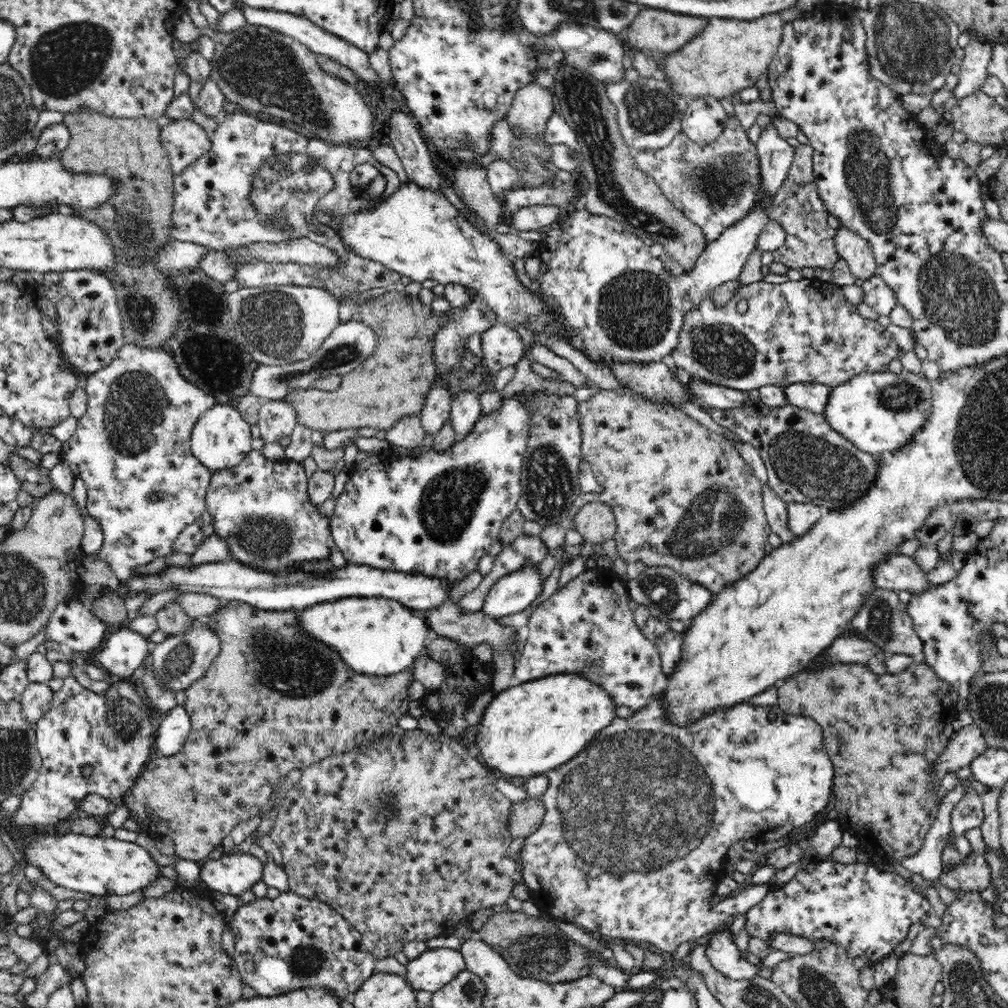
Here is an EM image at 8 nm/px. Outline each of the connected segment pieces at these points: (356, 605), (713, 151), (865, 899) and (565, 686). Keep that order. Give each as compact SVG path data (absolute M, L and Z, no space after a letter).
M382 597L326 601L298 612L297 618L304 634L330 646L350 664L348 667L363 675L390 676L410 671L418 652L425 648L429 629L426 621L414 616L412 610L397 600Z
M736 117L726 121L724 132L718 140L707 145L698 144L685 134L678 134L666 148L634 151L637 167L658 184L664 196L679 208L694 224L698 225L706 237L706 244L716 240L722 232L742 220L746 212L760 200L760 167L757 147L748 141L747 132Z
M834 860L810 861L790 882L772 889L745 913L748 934L768 940L774 932L807 939L825 938L848 949L850 957L864 957L870 964L890 955L906 938L912 922L930 910L928 898L915 891L914 883L890 870L871 864L840 864Z
M554 674L534 679L494 695L483 714L482 733L476 747L491 770L500 770L502 774L512 777L538 776L566 764L572 760L572 756L582 752L590 740L618 717L616 706L612 697L599 684L579 674Z

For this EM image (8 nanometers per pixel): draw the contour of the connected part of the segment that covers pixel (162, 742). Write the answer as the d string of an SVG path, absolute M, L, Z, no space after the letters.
M176 705L169 710L155 734L155 754L169 757L180 752L190 728L190 717L183 706Z

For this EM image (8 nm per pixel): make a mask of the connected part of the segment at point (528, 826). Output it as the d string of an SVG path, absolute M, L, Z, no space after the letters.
M527 797L512 804L508 822L512 839L531 836L543 824L545 816L543 797Z

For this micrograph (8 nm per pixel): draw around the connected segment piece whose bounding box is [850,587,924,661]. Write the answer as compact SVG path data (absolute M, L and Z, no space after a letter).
M876 587L867 596L860 611L850 623L850 627L860 630L863 638L872 641L886 655L904 654L917 661L924 660L922 641L915 631L911 617L907 614L907 603L902 603L898 592Z

